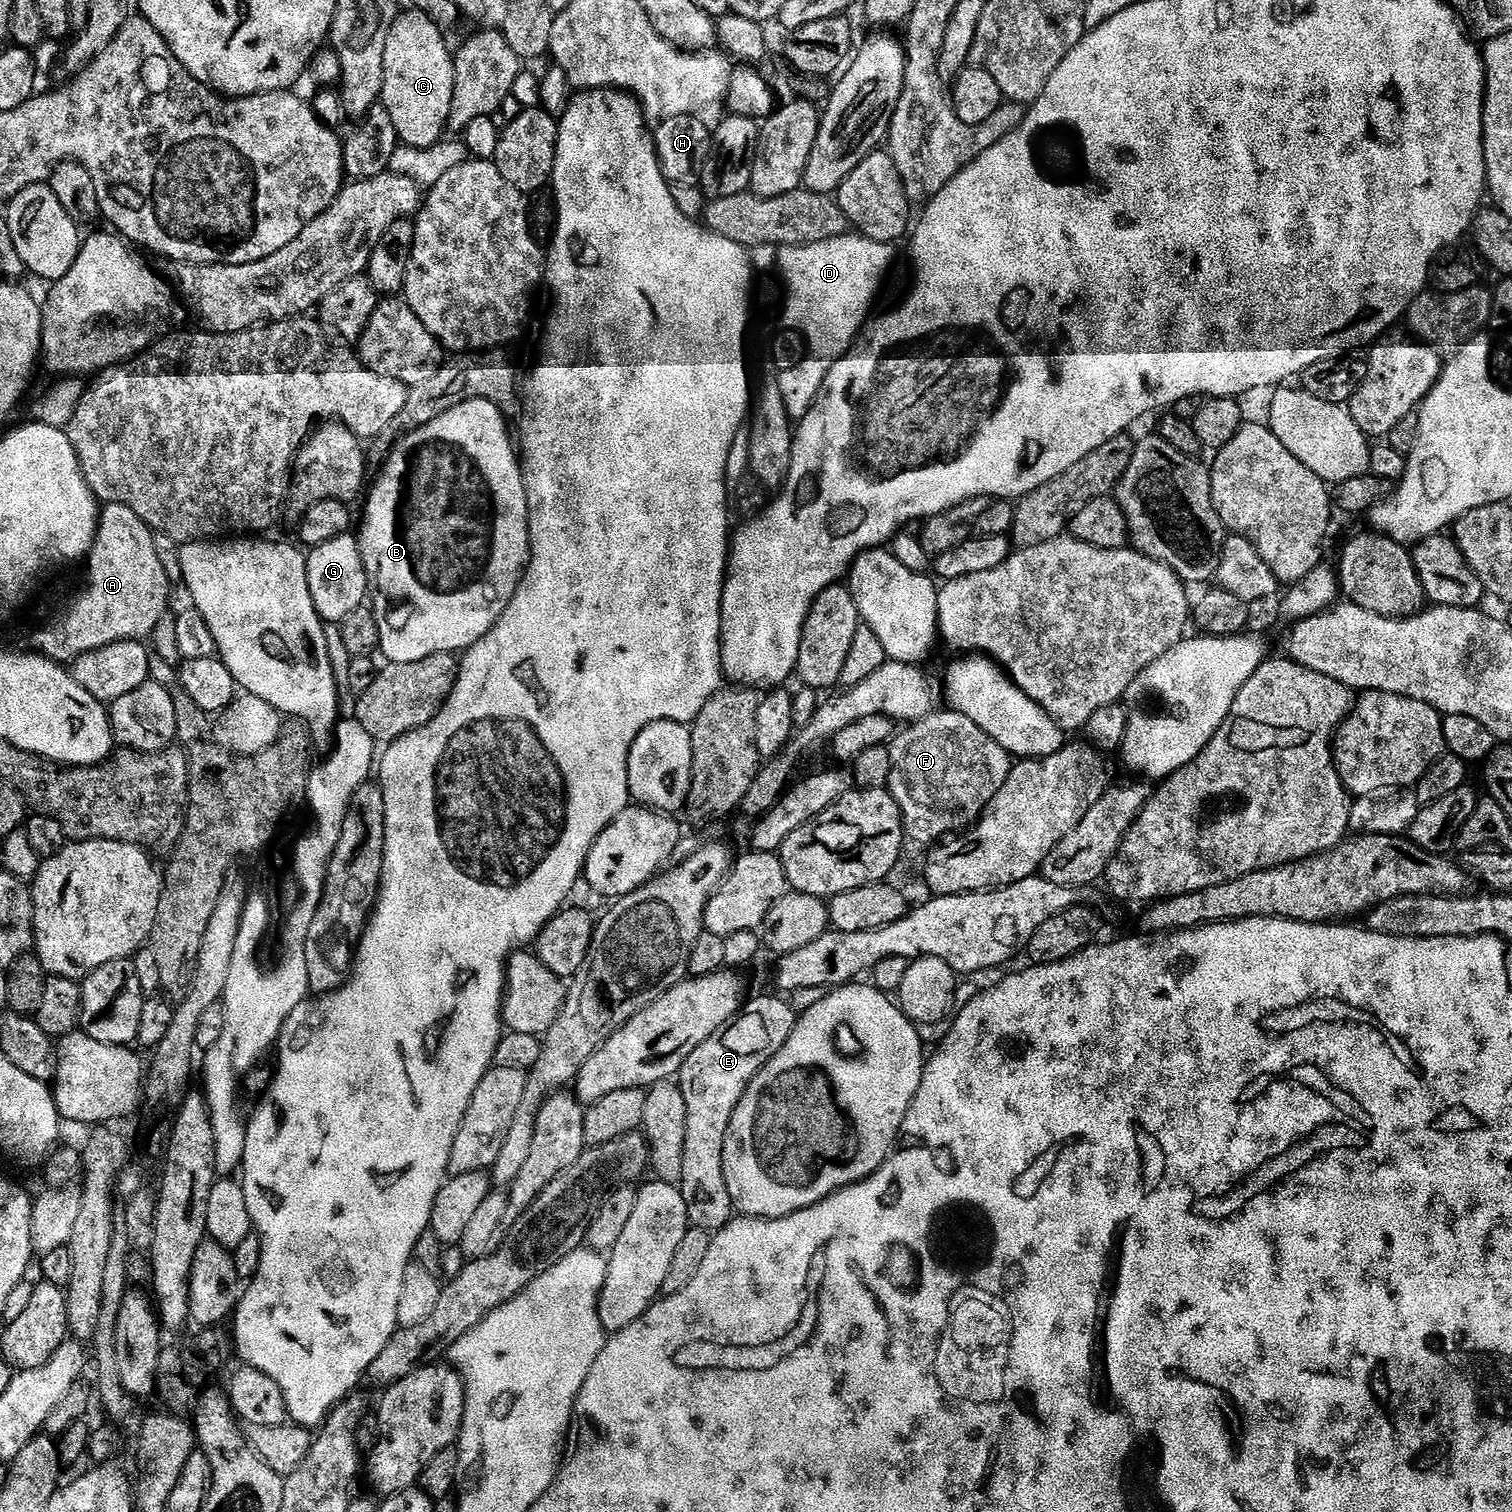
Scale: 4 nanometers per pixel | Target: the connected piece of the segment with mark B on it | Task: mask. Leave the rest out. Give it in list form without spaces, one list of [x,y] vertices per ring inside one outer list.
[[[469,402],[458,405],[453,411],[439,414],[432,422],[418,425],[412,431],[405,431],[392,448],[392,453],[384,460],[376,481],[371,481],[367,489],[368,501],[364,504],[364,525],[358,528],[358,543],[360,557],[368,575],[371,587],[376,588],[392,604],[400,604],[397,608],[388,608],[379,617],[380,622],[380,647],[384,652],[384,660],[401,664],[402,662],[422,662],[422,658],[430,658],[430,654],[463,653],[474,647],[490,629],[502,618],[506,606],[514,598],[528,569],[528,559],[532,556],[530,550],[530,534],[528,532],[528,495],[524,485],[524,470],[521,457],[518,455],[514,436],[508,433],[508,424],[504,421],[505,409],[497,404],[483,402]]]

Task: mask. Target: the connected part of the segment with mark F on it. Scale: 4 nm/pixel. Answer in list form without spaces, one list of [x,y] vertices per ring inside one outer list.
[[[933,711],[921,720],[909,723],[905,727],[908,729],[905,732],[903,729],[890,744],[890,791],[893,798],[900,803],[900,811],[904,813],[907,839],[917,840],[923,846],[935,845],[975,825],[983,817],[984,809],[988,807],[994,794],[998,794],[998,790],[1006,782],[1008,771],[1013,766],[1010,753],[998,746],[998,742],[994,742],[994,738],[987,736],[981,728],[974,726],[970,718],[960,712],[943,711]]]

